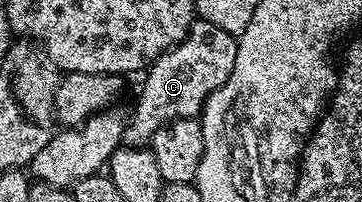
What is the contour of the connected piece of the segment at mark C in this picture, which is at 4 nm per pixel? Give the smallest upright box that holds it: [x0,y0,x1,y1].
[124,19,238,147]

